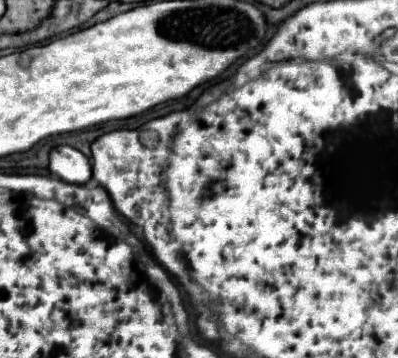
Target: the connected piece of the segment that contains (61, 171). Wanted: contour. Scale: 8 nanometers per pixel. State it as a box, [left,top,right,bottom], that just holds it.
[50,145,92,185]

